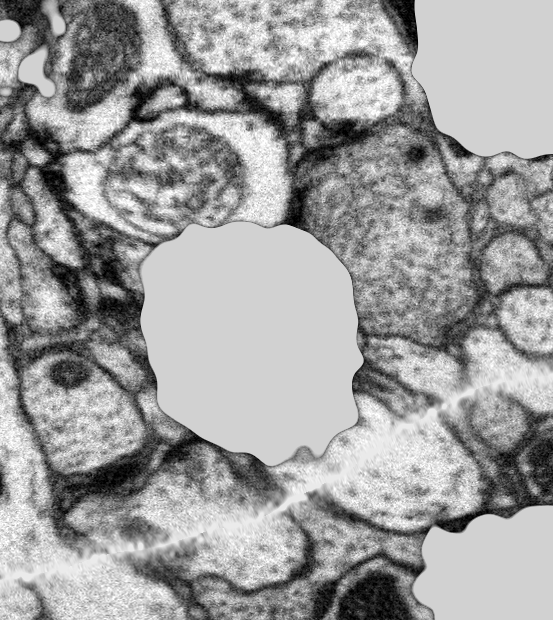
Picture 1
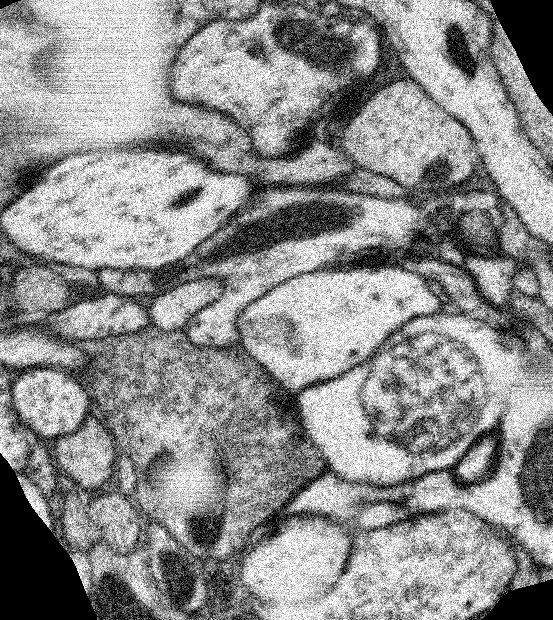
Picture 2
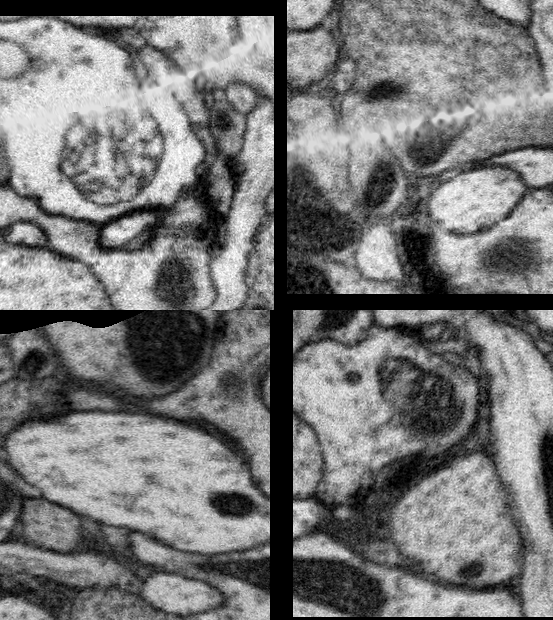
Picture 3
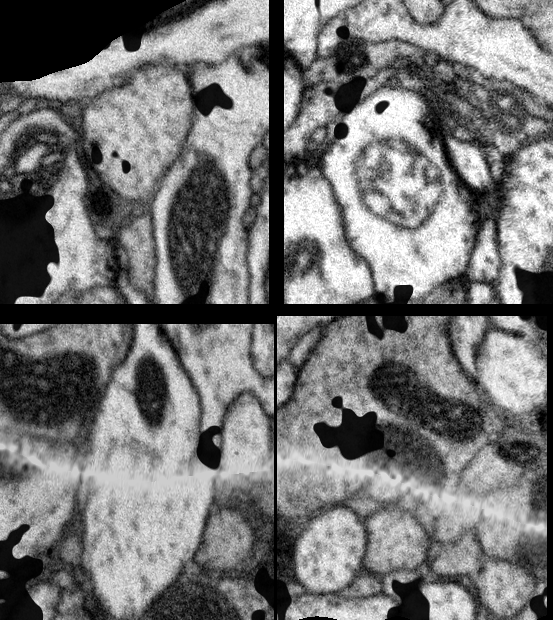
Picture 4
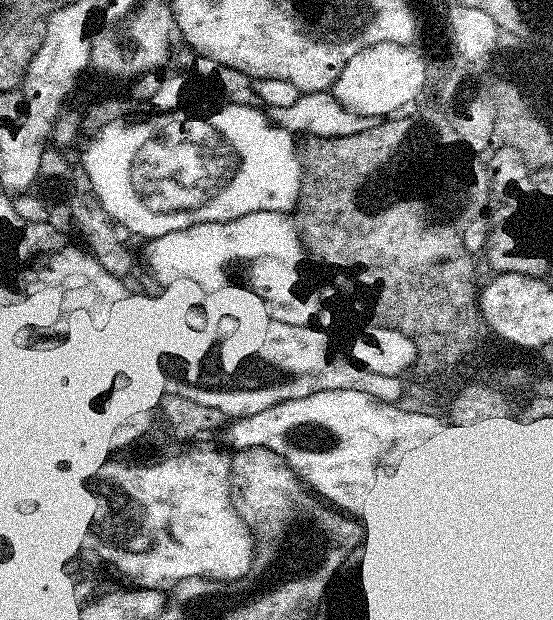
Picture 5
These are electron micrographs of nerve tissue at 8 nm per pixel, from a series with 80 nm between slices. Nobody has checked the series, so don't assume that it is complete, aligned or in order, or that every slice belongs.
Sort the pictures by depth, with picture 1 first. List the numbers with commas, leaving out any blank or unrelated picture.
1, 2, 3, 5, 4

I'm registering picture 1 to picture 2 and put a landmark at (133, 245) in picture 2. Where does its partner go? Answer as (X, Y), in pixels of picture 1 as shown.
(366, 425)

